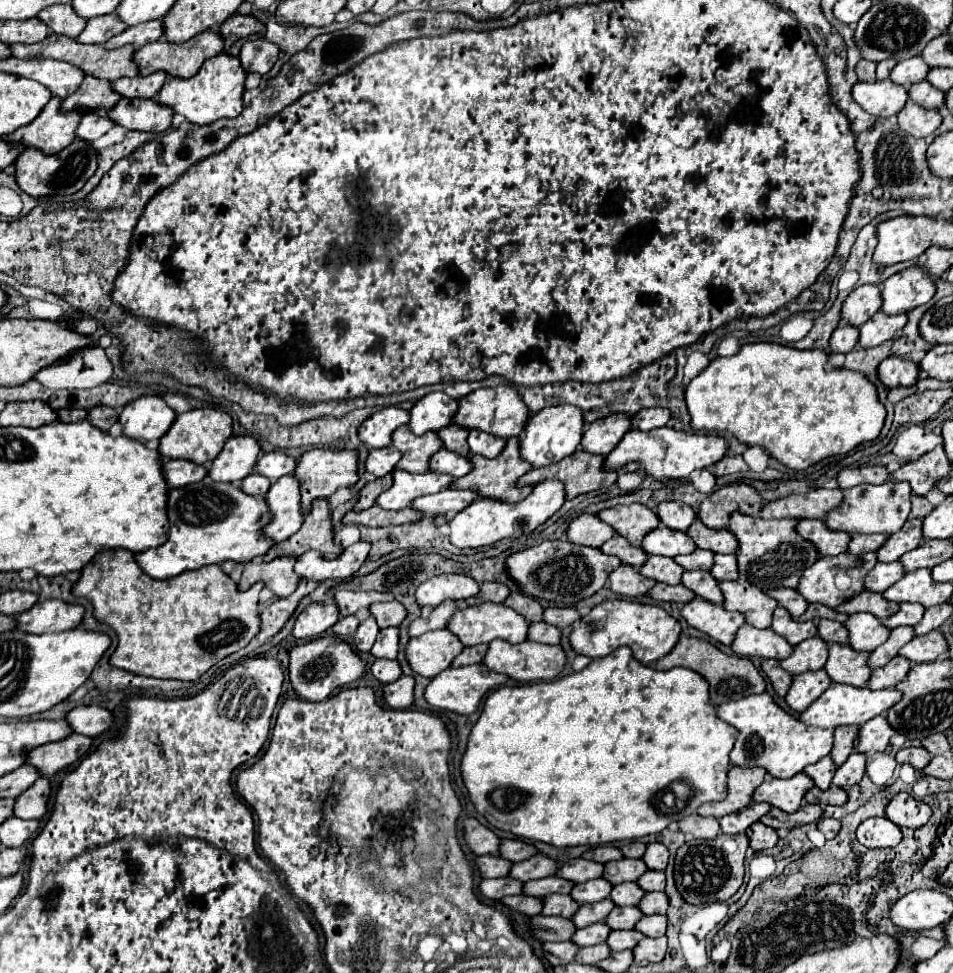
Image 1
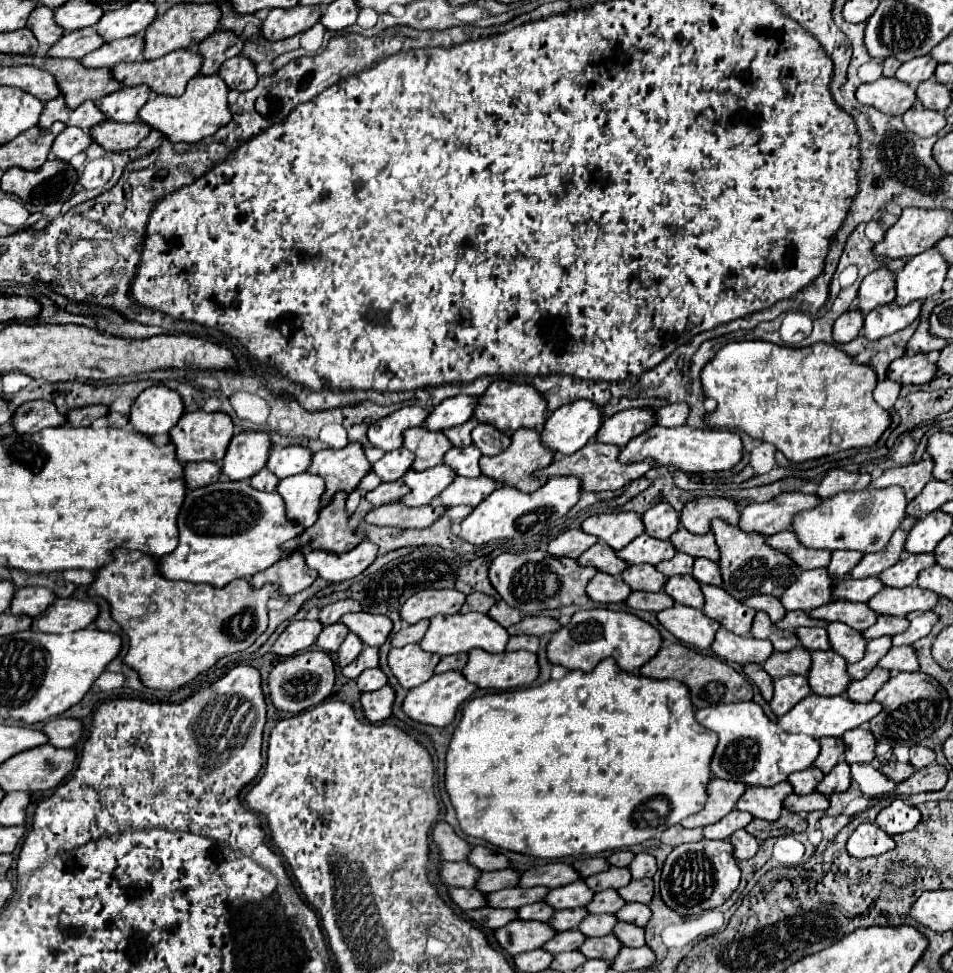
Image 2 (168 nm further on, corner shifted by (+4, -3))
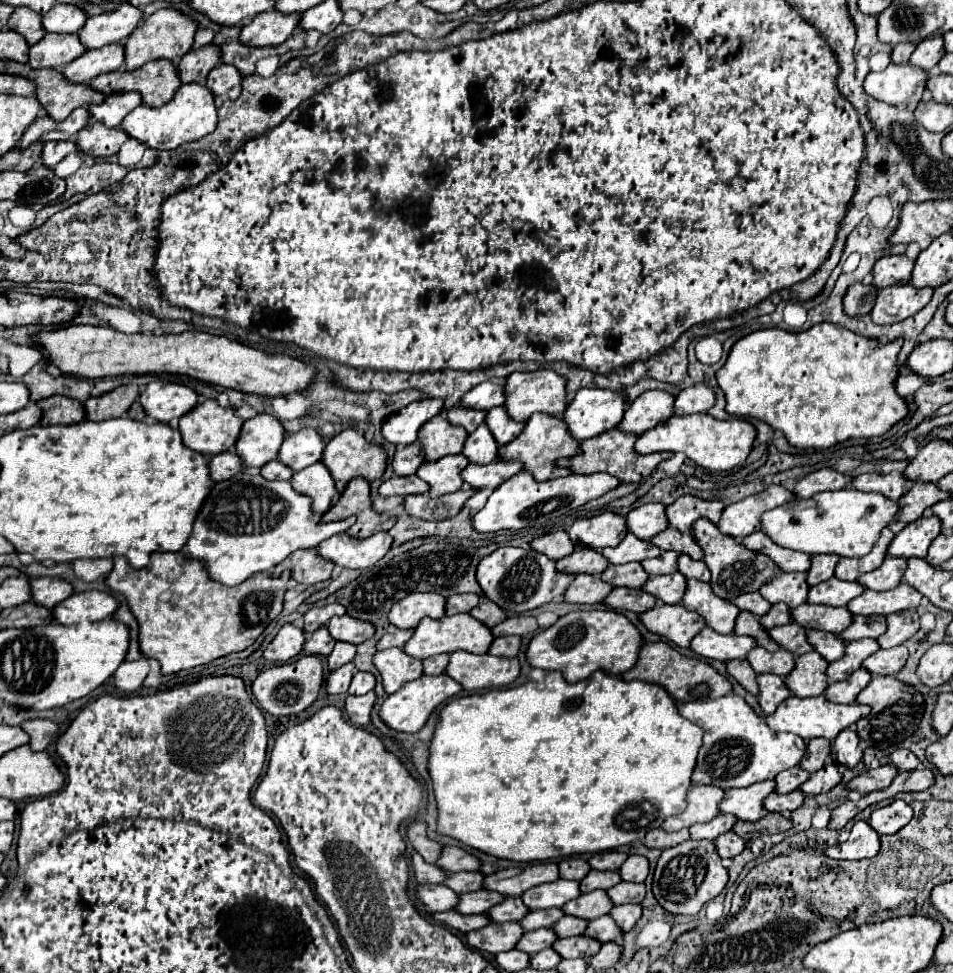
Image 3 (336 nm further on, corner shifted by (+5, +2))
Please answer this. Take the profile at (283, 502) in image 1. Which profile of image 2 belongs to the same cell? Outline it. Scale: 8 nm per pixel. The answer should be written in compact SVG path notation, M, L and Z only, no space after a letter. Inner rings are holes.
M295 474L279 480L275 490L287 510L287 518L303 528L315 524L319 514L319 498L323 494L323 480L313 474Z

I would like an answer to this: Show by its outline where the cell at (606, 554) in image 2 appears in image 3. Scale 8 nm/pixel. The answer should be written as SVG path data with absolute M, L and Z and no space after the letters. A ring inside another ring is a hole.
M578 545L572 555L564 557L556 563L556 569L560 573L568 573L568 575L580 575L580 573L600 575L606 567L608 567L608 561L598 551L586 549L582 545Z

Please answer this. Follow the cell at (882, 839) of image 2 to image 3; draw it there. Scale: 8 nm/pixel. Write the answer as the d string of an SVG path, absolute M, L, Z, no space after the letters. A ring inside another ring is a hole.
M856 821L850 831L850 837L844 843L838 843L834 847L826 847L824 855L830 859L858 861L858 859L874 857L878 851L880 851L878 833L866 821Z

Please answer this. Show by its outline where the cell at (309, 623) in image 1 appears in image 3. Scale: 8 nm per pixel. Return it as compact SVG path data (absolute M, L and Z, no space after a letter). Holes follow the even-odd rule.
M288 623L278 631L278 635L266 647L262 657L268 663L288 663L290 659L294 659L302 653L304 639L306 639L306 635L302 633L302 629Z

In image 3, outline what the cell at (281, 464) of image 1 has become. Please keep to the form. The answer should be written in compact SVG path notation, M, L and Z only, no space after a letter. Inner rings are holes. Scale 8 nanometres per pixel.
M308 427L294 435L288 435L280 447L278 457L284 465L292 467L294 471L300 471L300 469L320 461L324 447L326 447L326 443L320 437L320 433L316 429Z

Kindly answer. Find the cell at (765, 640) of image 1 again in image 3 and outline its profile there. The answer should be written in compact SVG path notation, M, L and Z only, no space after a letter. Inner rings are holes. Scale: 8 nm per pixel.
M704 627L690 643L690 649L706 659L730 661L730 659L744 659L746 653L754 647L752 637L738 637L734 633L720 635L714 633L710 627Z

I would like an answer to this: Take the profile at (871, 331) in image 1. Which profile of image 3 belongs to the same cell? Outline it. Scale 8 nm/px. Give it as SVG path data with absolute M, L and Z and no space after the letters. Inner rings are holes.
M912 283L890 285L886 289L880 289L870 317L878 325L904 321L906 317L918 313L924 305L928 305L928 301L932 299L932 293L934 293L932 287L918 289Z

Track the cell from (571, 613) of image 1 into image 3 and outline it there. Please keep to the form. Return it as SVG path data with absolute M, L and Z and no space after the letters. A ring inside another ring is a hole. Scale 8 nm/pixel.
M516 615L516 617L508 617L502 623L494 625L492 629L494 637L502 637L502 635L528 635L528 633L536 633L538 631L538 623L534 617L530 615Z

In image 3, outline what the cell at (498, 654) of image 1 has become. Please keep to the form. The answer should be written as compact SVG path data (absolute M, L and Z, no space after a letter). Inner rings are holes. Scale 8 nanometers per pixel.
M454 651L450 655L446 675L462 685L466 691L506 687L520 675L518 659L494 657L494 655L472 655L466 651Z

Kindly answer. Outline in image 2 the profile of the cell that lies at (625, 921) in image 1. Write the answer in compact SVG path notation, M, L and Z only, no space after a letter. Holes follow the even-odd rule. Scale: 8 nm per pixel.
M589 914L579 924L579 930L583 930L583 934L587 934L587 938L591 938L591 936L607 936L607 934L613 932L615 924L617 924L615 914Z

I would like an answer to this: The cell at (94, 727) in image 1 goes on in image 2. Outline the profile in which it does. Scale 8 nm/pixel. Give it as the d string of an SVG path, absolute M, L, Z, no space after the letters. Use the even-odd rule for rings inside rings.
M55 718L45 724L43 732L49 736L49 744L71 748L83 738L83 722L77 718Z

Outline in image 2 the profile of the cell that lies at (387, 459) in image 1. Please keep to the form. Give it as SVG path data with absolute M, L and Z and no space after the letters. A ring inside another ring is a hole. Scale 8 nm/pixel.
M397 448L387 452L381 460L377 460L371 466L371 472L375 472L383 482L391 482L401 478L411 468L411 462L413 462L413 454L407 448Z

